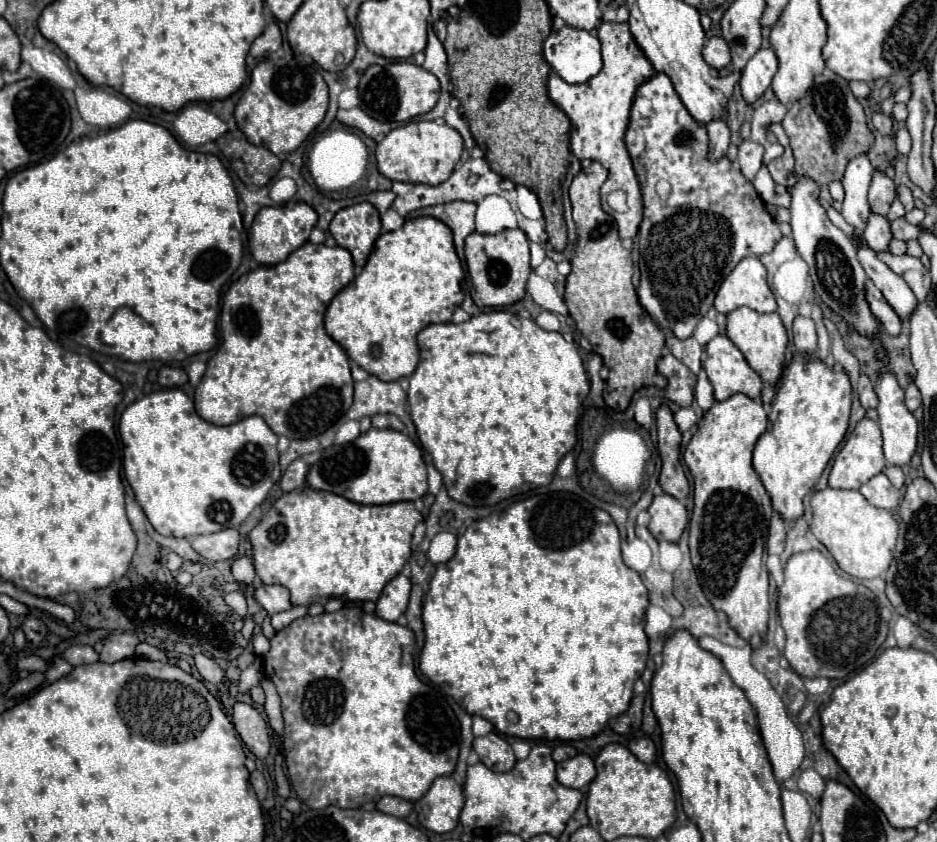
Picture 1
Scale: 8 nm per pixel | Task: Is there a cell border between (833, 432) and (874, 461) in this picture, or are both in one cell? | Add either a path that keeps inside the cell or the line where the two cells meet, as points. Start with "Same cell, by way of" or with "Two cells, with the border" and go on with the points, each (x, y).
Two cells, with the border (828, 469), (849, 433)

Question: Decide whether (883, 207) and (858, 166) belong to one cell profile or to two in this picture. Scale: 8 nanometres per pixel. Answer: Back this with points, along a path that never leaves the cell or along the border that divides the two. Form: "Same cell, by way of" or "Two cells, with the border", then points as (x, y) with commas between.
Two cells, with the border (871, 212), (868, 200), (868, 192), (869, 187), (871, 186), (874, 170)

